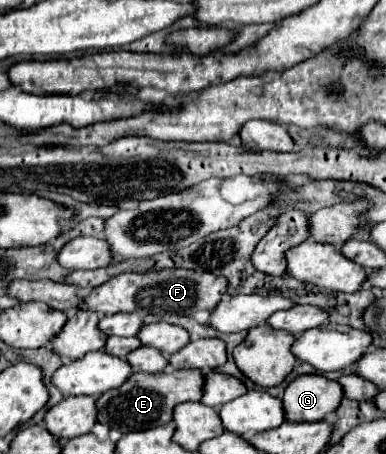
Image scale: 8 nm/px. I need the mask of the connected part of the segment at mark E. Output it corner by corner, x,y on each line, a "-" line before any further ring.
174,369
162,373
132,373
130,379
112,391
106,391
98,401
98,421
108,425
110,429
118,429
122,433
150,429
172,421
172,411
176,405
184,401
200,401
204,393
204,373
198,369

